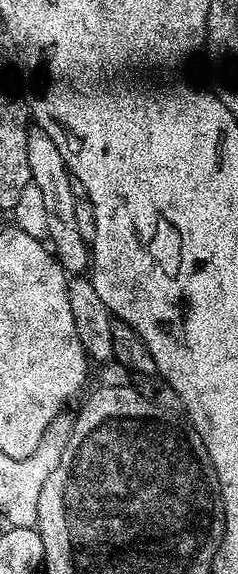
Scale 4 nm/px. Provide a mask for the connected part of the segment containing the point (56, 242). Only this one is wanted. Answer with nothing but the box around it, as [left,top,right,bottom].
[26,130,90,273]

